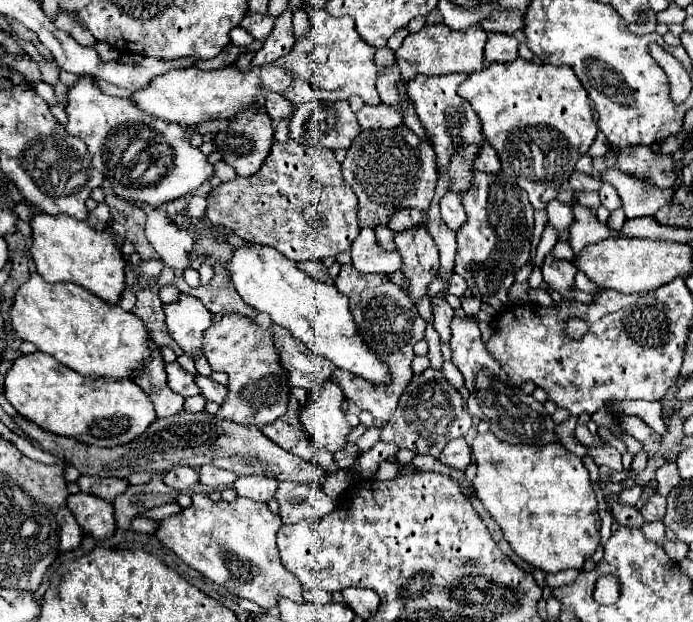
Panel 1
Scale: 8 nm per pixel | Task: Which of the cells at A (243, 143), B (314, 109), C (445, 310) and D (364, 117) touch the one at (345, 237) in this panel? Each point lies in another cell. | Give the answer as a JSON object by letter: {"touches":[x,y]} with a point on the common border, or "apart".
{"A":{"touches":[260,166]},"B":{"touches":[311,146]},"C":"apart","D":"apart"}

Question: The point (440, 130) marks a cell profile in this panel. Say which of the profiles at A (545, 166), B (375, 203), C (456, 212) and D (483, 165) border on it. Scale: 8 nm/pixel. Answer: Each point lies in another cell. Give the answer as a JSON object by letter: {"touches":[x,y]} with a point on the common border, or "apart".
{"A":{"touches":[472,109]},"B":{"touches":[435,156]},"C":{"touches":[455,193]},"D":{"touches":[476,156]}}

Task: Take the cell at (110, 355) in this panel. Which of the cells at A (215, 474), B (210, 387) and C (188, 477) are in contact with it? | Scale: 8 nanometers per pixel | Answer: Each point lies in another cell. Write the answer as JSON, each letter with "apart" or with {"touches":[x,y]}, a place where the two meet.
{"A":"apart","B":"apart","C":"apart"}

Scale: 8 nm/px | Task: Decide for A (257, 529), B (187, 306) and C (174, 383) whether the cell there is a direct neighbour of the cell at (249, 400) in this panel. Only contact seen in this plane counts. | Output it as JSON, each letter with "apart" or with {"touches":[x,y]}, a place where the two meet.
{"A":"apart","B":{"touches":[204,332]},"C":"apart"}

